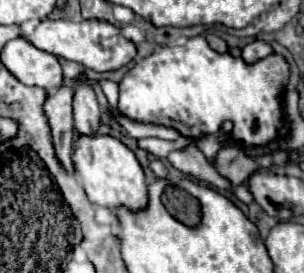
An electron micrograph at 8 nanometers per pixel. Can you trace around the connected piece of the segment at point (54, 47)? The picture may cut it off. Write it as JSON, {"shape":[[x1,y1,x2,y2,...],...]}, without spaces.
{"shape":[[41,20,33,34,25,36,33,46,39,50,51,52,55,56,61,56,65,60,75,60,83,64,85,68,93,68,97,72,105,70,117,70,125,66,133,56,135,56,135,46,131,40,119,36,119,30,109,24,109,22,99,22,99,20,83,20,83,22,71,22,71,20]]}

